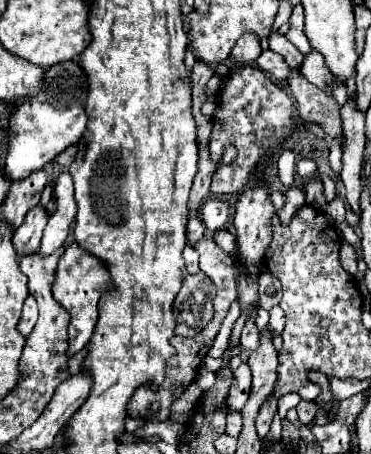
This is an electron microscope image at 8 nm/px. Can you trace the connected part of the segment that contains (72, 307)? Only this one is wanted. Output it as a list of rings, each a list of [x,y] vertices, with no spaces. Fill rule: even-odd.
[[[75,242],[69,244],[59,258],[59,266],[55,270],[55,280],[53,280],[53,298],[71,314],[69,322],[69,350],[67,356],[73,356],[85,348],[89,338],[93,336],[95,324],[97,324],[97,302],[105,290],[111,288],[109,282],[109,272],[105,270],[103,262],[93,258],[89,252],[81,250]]]

